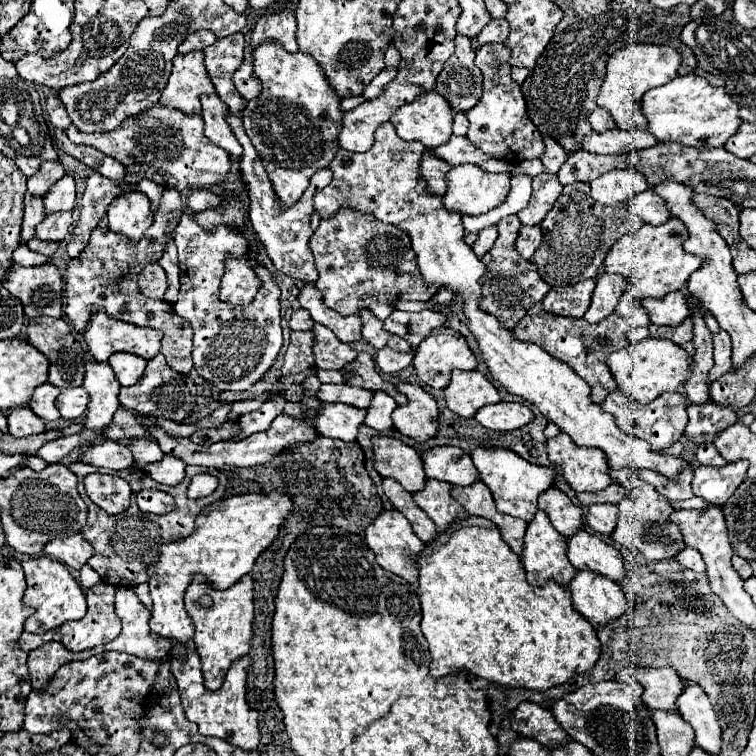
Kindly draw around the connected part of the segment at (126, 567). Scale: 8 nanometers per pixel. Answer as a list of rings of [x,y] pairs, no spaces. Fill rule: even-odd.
[[[187,466],[187,476],[185,480],[179,484],[179,486],[163,486],[163,484],[157,484],[153,482],[153,478],[149,478],[149,474],[145,474],[143,470],[139,468],[127,468],[127,470],[119,470],[119,472],[113,472],[117,476],[121,476],[123,480],[129,482],[131,490],[133,490],[133,502],[131,506],[123,512],[123,514],[117,514],[117,516],[109,516],[105,514],[101,508],[97,508],[89,498],[85,500],[87,504],[87,524],[83,526],[81,534],[85,536],[85,540],[91,542],[93,546],[93,556],[89,558],[89,566],[101,576],[103,582],[109,582],[113,586],[125,586],[125,588],[135,588],[137,584],[141,582],[147,582],[147,566],[149,562],[155,562],[157,556],[159,556],[159,548],[163,544],[169,544],[173,540],[179,540],[179,538],[185,538],[189,534],[193,534],[195,530],[195,516],[209,504],[221,500],[225,496],[225,486],[227,486],[227,478],[225,474],[221,474],[219,470],[215,468],[203,468],[203,466]],[[195,474],[213,474],[217,480],[219,480],[219,486],[213,494],[205,496],[205,498],[197,498],[197,500],[189,500],[185,496],[189,484],[191,484],[191,478]],[[143,488],[153,488],[153,490],[163,490],[167,494],[171,494],[175,500],[177,500],[177,508],[171,512],[171,514],[163,514],[163,516],[157,516],[157,514],[145,514],[137,508],[135,504],[135,496],[143,490]]]

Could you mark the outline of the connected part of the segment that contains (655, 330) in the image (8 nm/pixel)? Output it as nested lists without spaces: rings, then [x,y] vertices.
[[[691,316],[685,318],[685,322],[681,322],[679,326],[649,326],[649,334],[651,334],[651,338],[667,338],[667,340],[679,344],[691,356],[695,354],[693,320],[691,320]]]

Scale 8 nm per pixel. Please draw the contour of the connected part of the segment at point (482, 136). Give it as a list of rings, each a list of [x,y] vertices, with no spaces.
[[[485,44],[475,58],[477,68],[483,76],[483,94],[479,102],[467,110],[469,132],[467,138],[485,154],[493,154],[505,162],[519,164],[523,160],[539,158],[543,152],[543,140],[539,130],[527,116],[525,98],[521,86],[511,80],[511,66],[509,66],[511,50],[505,44]]]

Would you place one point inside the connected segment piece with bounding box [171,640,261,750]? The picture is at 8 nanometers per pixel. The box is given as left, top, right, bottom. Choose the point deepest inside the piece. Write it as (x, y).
(224, 713)

